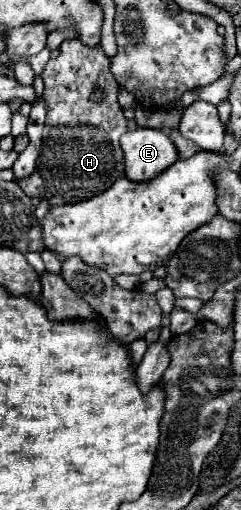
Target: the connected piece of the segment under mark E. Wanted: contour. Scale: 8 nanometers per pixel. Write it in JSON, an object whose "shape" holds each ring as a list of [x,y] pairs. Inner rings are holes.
{"shape":[[[139,127],[121,137],[125,153],[125,175],[133,181],[147,181],[173,165],[179,155],[169,135],[161,129]]]}

